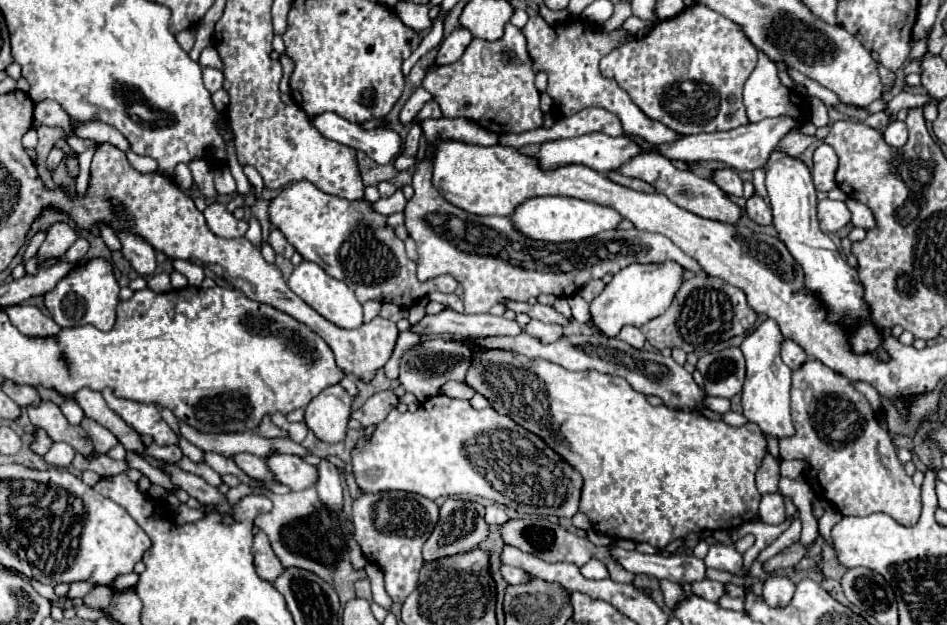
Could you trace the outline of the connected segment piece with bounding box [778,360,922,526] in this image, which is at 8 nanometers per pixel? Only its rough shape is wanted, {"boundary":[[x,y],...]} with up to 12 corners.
{"boundary":[[792,372],[794,436],[814,494],[842,516],[920,518],[920,488],[852,382]]}

